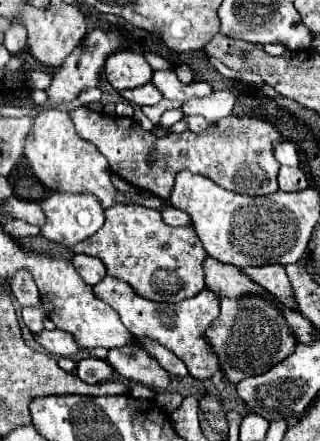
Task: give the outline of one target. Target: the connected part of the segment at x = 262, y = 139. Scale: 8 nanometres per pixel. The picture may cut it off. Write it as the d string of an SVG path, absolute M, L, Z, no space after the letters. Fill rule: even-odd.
M77 107L69 111L69 117L77 133L83 139L91 141L107 157L113 173L117 173L131 185L139 185L151 191L161 199L171 197L175 175L183 169L189 169L191 173L201 173L223 189L243 195L269 195L277 191L277 173L281 163L275 159L275 147L281 145L285 137L275 125L267 121L229 115L219 123L213 123L203 133L185 131L155 139L149 131L145 131L137 121L129 117L103 115L91 111L89 107ZM151 149L157 151L157 161L153 165L147 163L147 153Z

